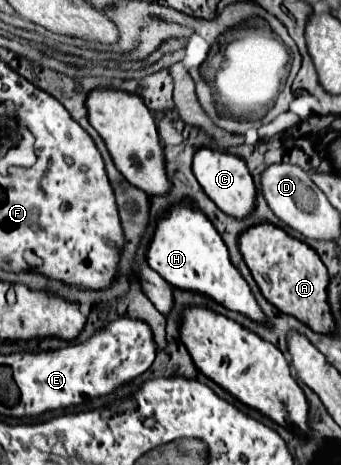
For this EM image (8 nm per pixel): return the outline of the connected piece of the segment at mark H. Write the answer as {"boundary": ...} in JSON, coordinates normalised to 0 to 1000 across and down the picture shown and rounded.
{"boundary":[[[554,434],[525,439],[501,456],[466,473],[455,508],[431,538],[431,563],[437,572],[472,589],[507,619],[554,624],[601,632],[607,641],[630,645],[636,654],[660,658],[666,667],[701,671],[742,692],[760,692],[783,701],[783,680],[760,662],[730,611],[701,589],[701,581],[672,559],[672,542],[660,520],[648,516],[630,486],[607,473],[595,456],[566,447]]]}

